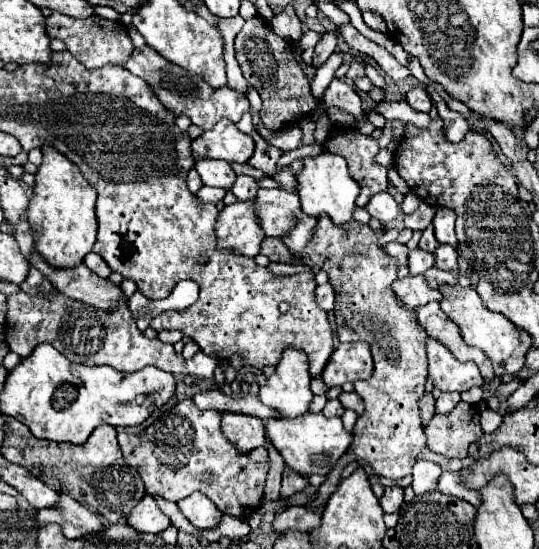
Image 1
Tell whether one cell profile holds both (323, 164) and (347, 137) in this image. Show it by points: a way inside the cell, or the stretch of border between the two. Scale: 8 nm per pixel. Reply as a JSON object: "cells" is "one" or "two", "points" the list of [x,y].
{"cells":"two","points":[[324,151],[343,156],[347,161],[352,177],[361,184],[361,191],[359,192],[356,206]]}

